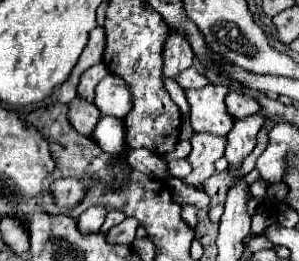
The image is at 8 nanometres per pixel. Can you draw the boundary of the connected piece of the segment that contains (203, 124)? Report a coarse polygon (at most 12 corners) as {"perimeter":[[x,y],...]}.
{"perimeter":[[207,84],[185,90],[195,132],[223,138],[233,116],[229,88]]}

